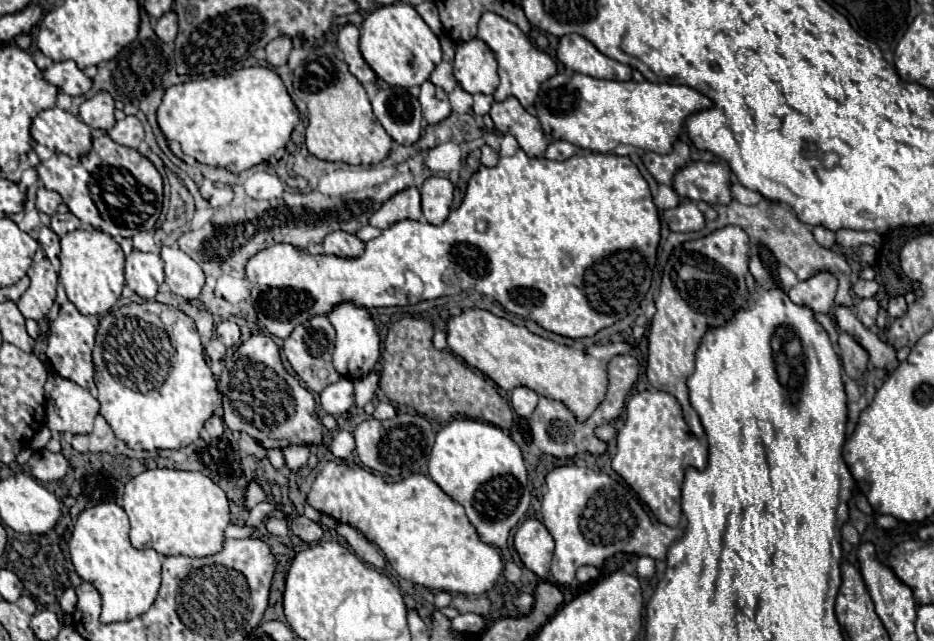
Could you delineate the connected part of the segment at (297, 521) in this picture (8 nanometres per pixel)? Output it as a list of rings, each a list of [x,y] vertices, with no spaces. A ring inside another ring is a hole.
[[[305,516],[293,518],[291,530],[293,530],[295,536],[299,536],[303,542],[309,542],[309,544],[319,542],[319,540],[323,538],[323,528],[321,528],[321,524],[317,524],[317,522],[313,522],[313,520],[305,518]]]

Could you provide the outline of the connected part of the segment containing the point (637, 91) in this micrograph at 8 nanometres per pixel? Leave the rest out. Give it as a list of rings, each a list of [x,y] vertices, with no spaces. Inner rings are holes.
[[[569,72],[565,84],[555,76],[543,82],[535,108],[545,134],[553,140],[567,140],[591,152],[609,152],[619,144],[631,144],[657,154],[669,154],[673,140],[683,128],[683,120],[711,106],[711,100],[707,96],[701,100],[701,96],[701,92],[679,84],[617,82]]]

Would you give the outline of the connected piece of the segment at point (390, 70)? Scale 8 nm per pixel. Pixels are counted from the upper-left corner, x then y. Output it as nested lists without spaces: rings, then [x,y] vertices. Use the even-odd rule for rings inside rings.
[[[395,2],[391,6],[379,6],[365,16],[361,24],[359,50],[363,60],[371,66],[379,80],[389,86],[421,86],[429,80],[429,74],[441,60],[441,46],[433,30],[425,24],[419,12],[411,4]]]

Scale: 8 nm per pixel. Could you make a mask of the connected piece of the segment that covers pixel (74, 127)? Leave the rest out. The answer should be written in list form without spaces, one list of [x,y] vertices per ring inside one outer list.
[[[49,108],[39,112],[31,124],[31,138],[49,150],[79,158],[91,148],[91,130],[71,112]]]

